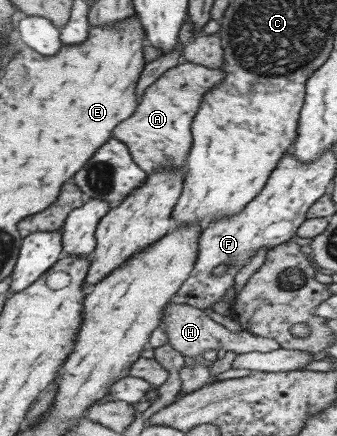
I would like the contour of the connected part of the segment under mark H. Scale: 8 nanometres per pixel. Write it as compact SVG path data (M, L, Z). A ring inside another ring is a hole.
M168 304L160 318L160 325L165 326L167 344L184 357L200 356L206 350L224 350L224 352L244 354L244 352L270 352L279 347L270 337L255 336L244 330L229 332L224 326L210 319L202 310L187 305Z

